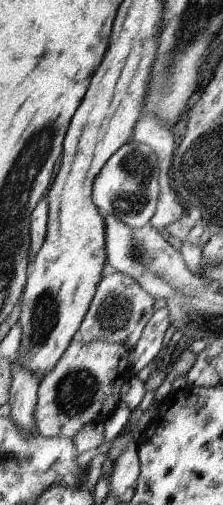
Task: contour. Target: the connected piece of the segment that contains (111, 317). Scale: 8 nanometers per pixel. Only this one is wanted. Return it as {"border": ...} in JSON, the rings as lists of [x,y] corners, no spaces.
{"border":[[[115,272],[105,276],[97,288],[96,297],[81,324],[79,337],[90,344],[103,340],[123,344],[125,348],[131,350],[139,341],[142,331],[154,314],[155,299],[156,297],[149,295],[134,280],[133,276],[123,272]]]}

